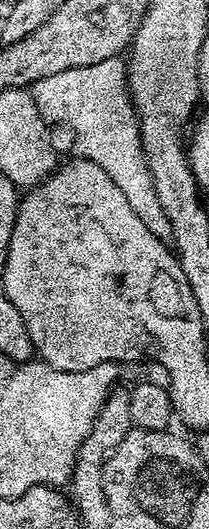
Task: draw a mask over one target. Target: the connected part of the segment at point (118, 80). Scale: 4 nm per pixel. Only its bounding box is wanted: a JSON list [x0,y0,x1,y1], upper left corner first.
[30,58,172,244]

